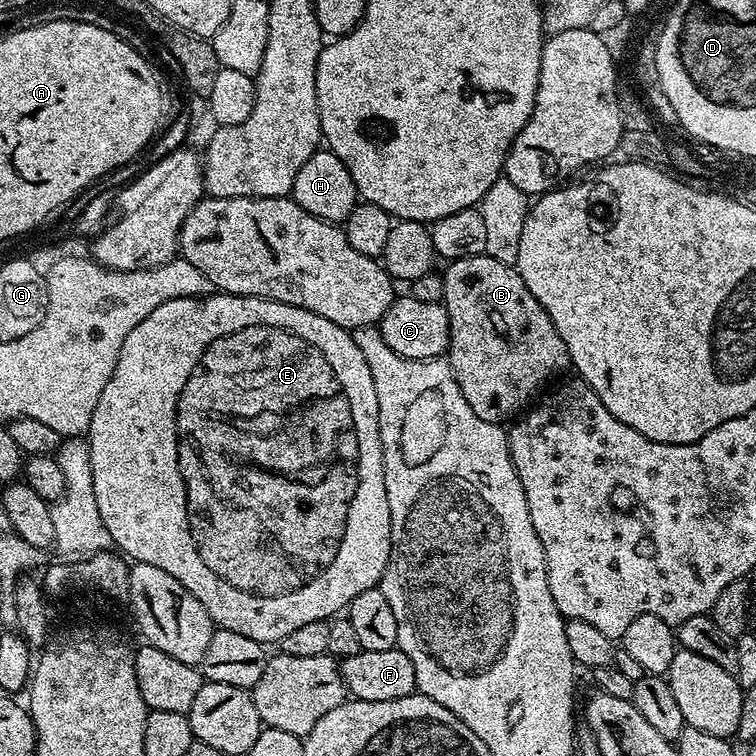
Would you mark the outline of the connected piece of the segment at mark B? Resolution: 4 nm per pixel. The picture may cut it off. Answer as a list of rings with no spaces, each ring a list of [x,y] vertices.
[[[487,254],[474,258],[453,260],[443,269],[444,308],[448,311],[448,350],[446,359],[466,398],[467,405],[478,418],[492,423],[505,423],[509,416],[515,417],[528,405],[530,398],[550,379],[568,368],[570,361],[562,334],[554,330],[550,314],[526,290],[522,274],[513,265],[498,262]]]

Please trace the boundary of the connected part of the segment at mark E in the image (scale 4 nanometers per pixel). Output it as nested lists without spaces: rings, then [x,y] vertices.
[[[227,294],[162,302],[158,310],[150,310],[150,315],[126,334],[114,374],[110,374],[110,382],[106,382],[106,390],[94,406],[86,439],[94,474],[94,502],[98,502],[98,514],[110,530],[113,545],[129,561],[158,566],[158,570],[166,570],[182,582],[206,606],[206,614],[210,614],[216,628],[234,630],[234,634],[254,638],[265,646],[275,645],[306,622],[331,621],[362,590],[377,587],[384,576],[392,549],[392,527],[374,378],[366,358],[362,358],[357,337],[310,310],[257,296]]]

